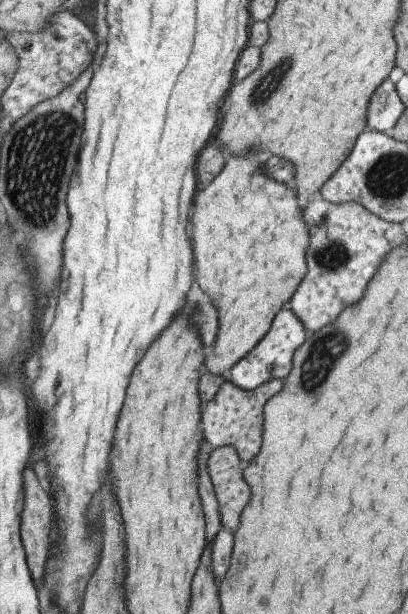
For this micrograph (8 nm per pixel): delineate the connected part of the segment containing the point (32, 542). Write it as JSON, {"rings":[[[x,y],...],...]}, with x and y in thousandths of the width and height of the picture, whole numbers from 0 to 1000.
{"rings":[[[74,764],[59,767],[59,832],[49,852],[49,878],[64,901],[64,917],[74,923],[74,940],[88,959],[98,959],[108,917],[118,910],[123,891],[123,855],[127,852],[127,819],[93,780]]]}

